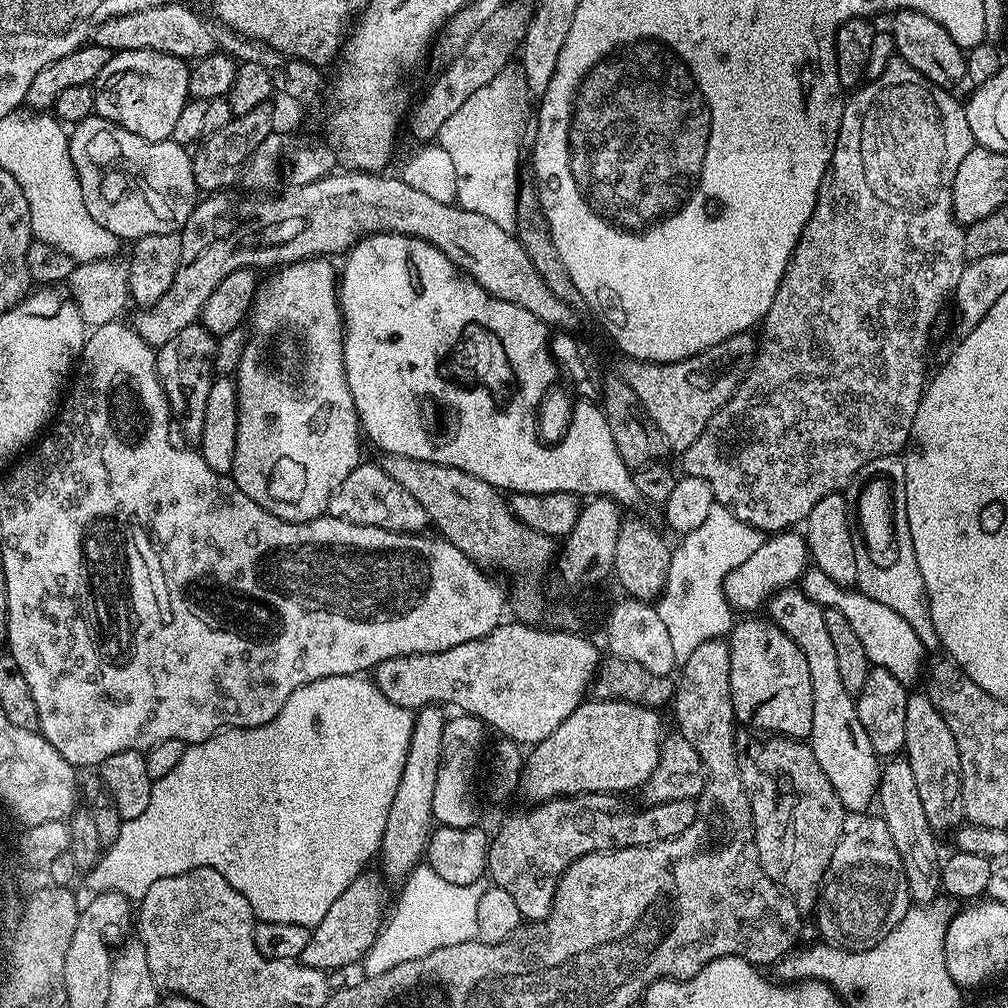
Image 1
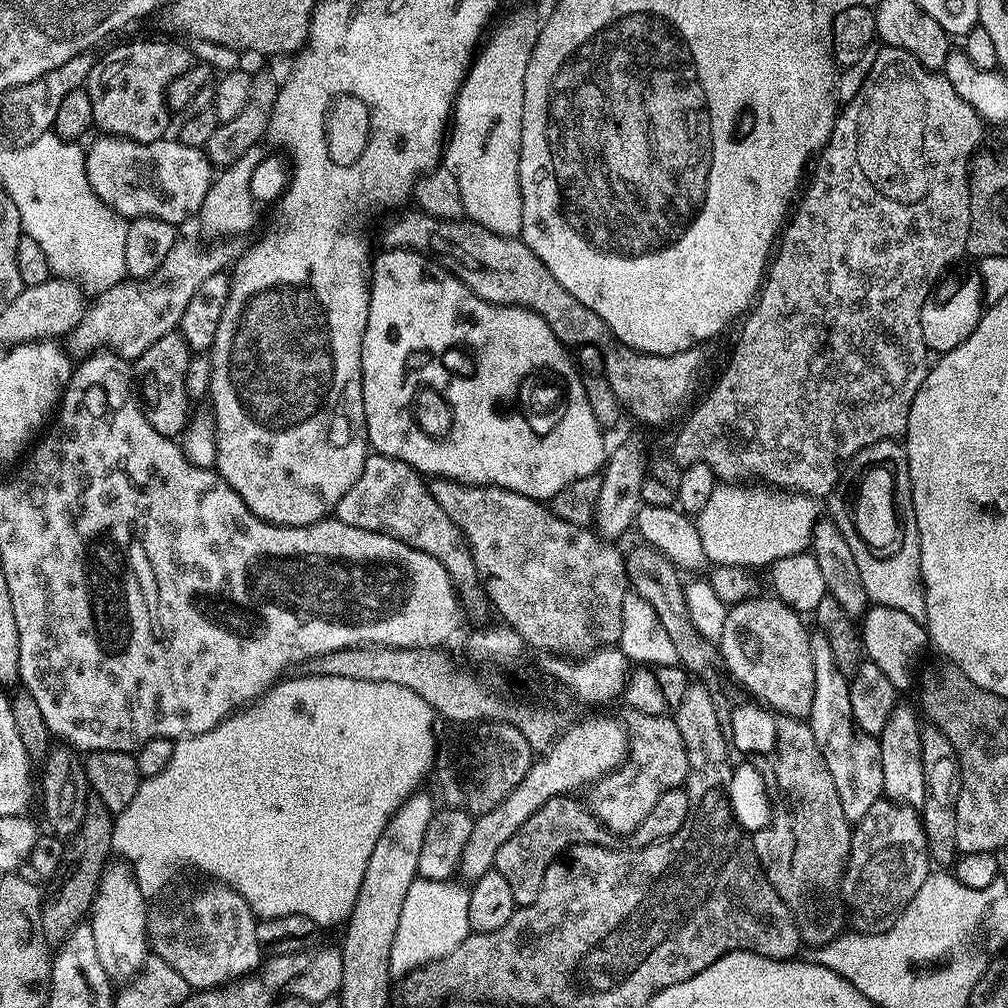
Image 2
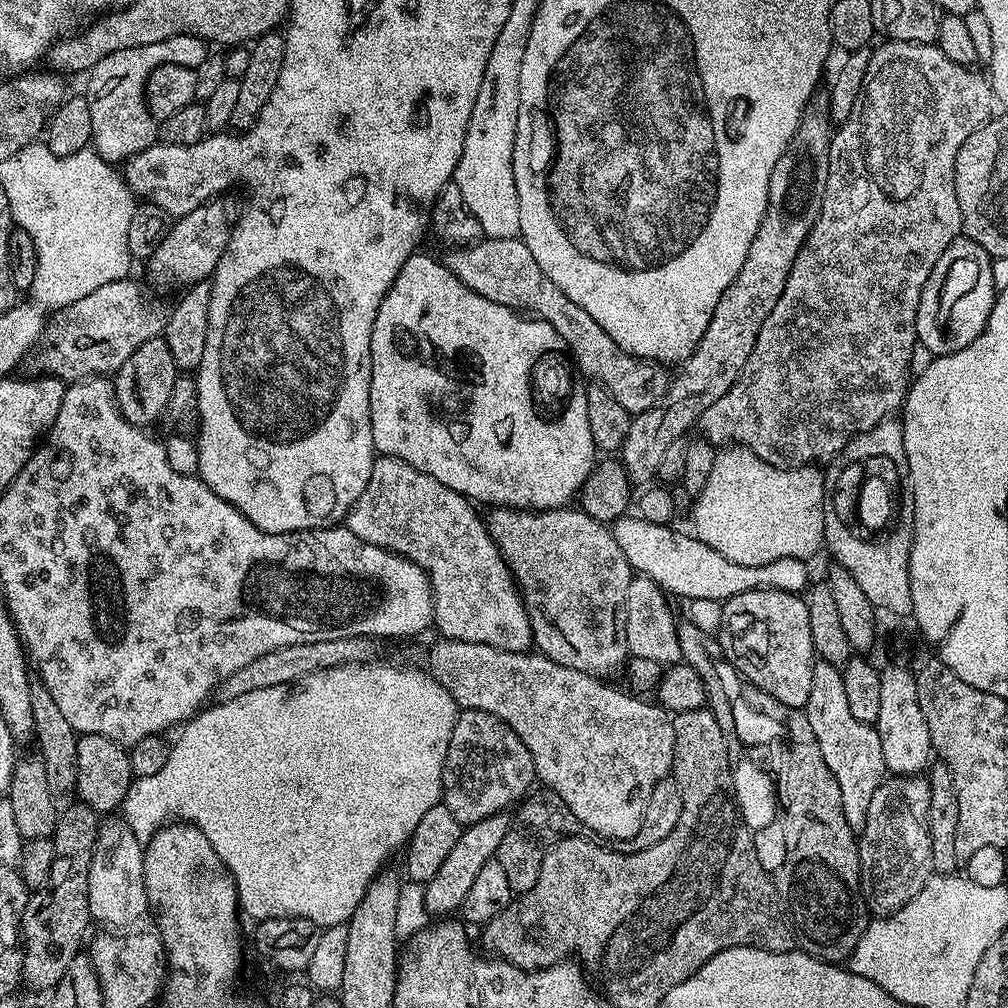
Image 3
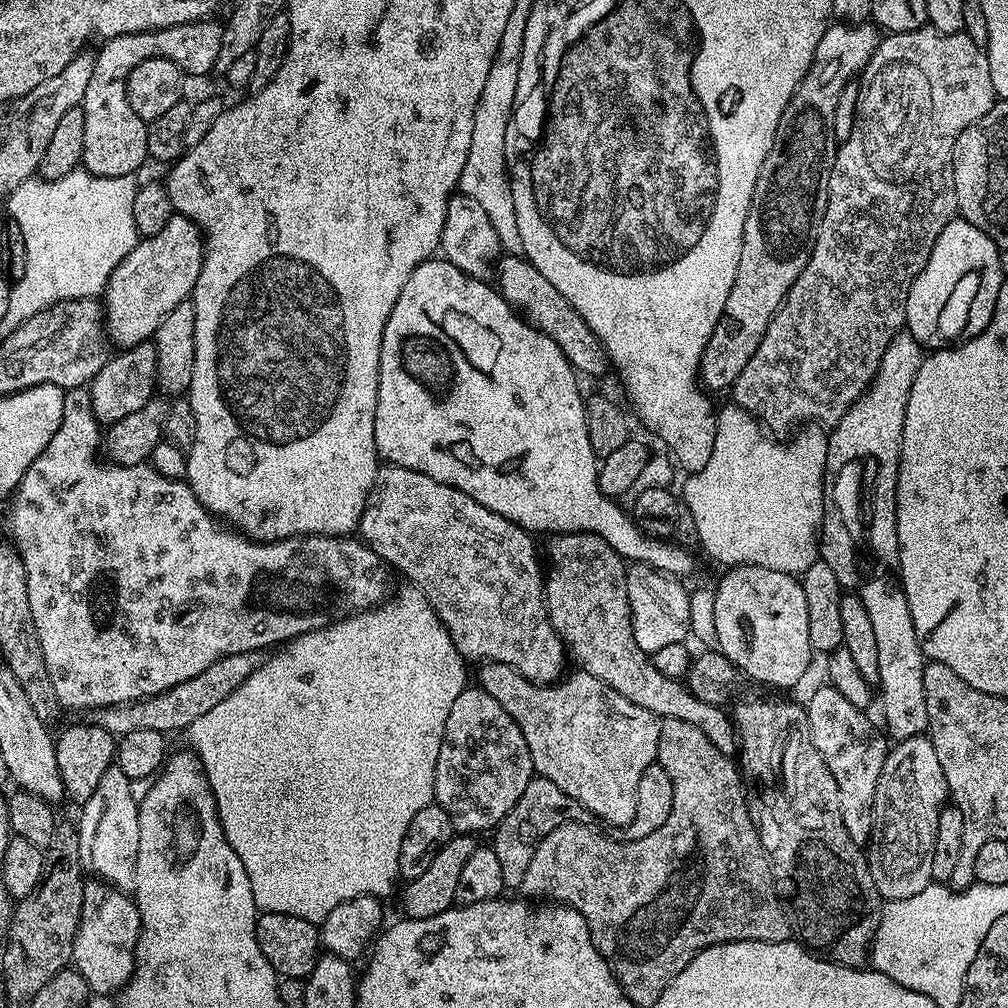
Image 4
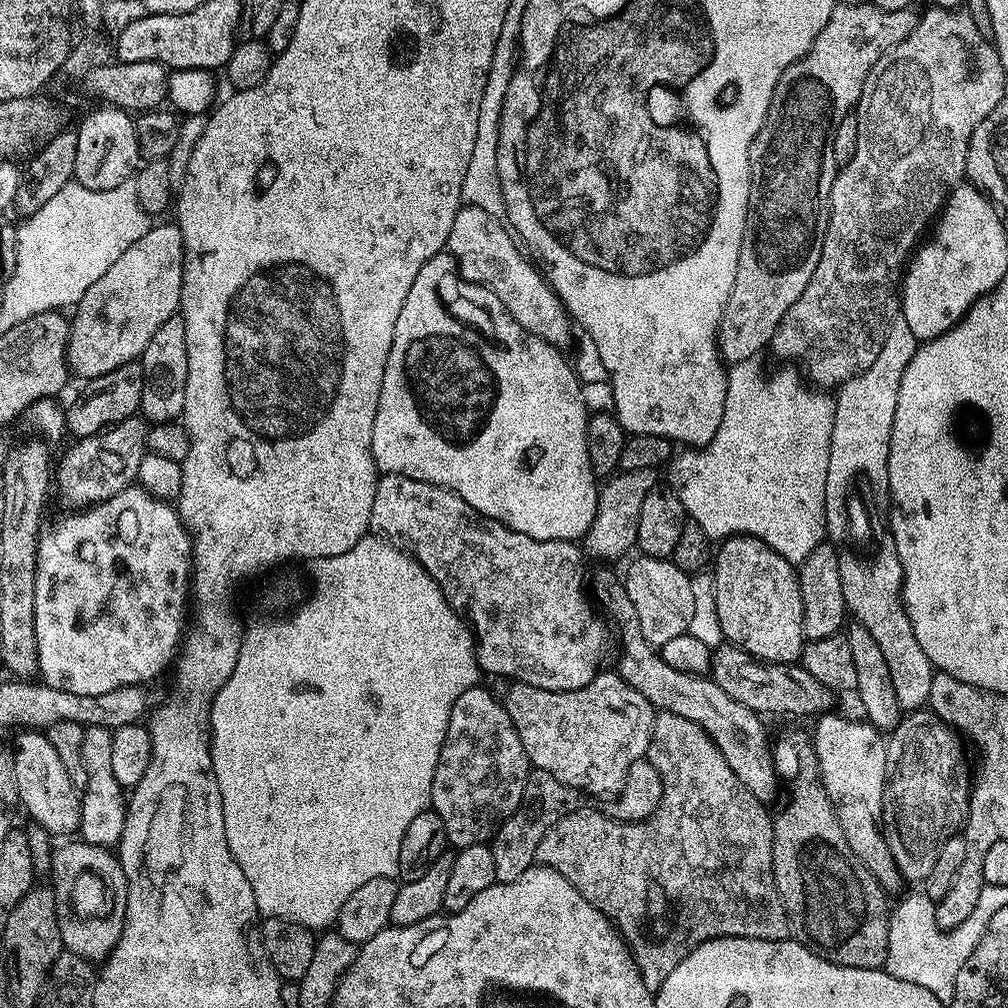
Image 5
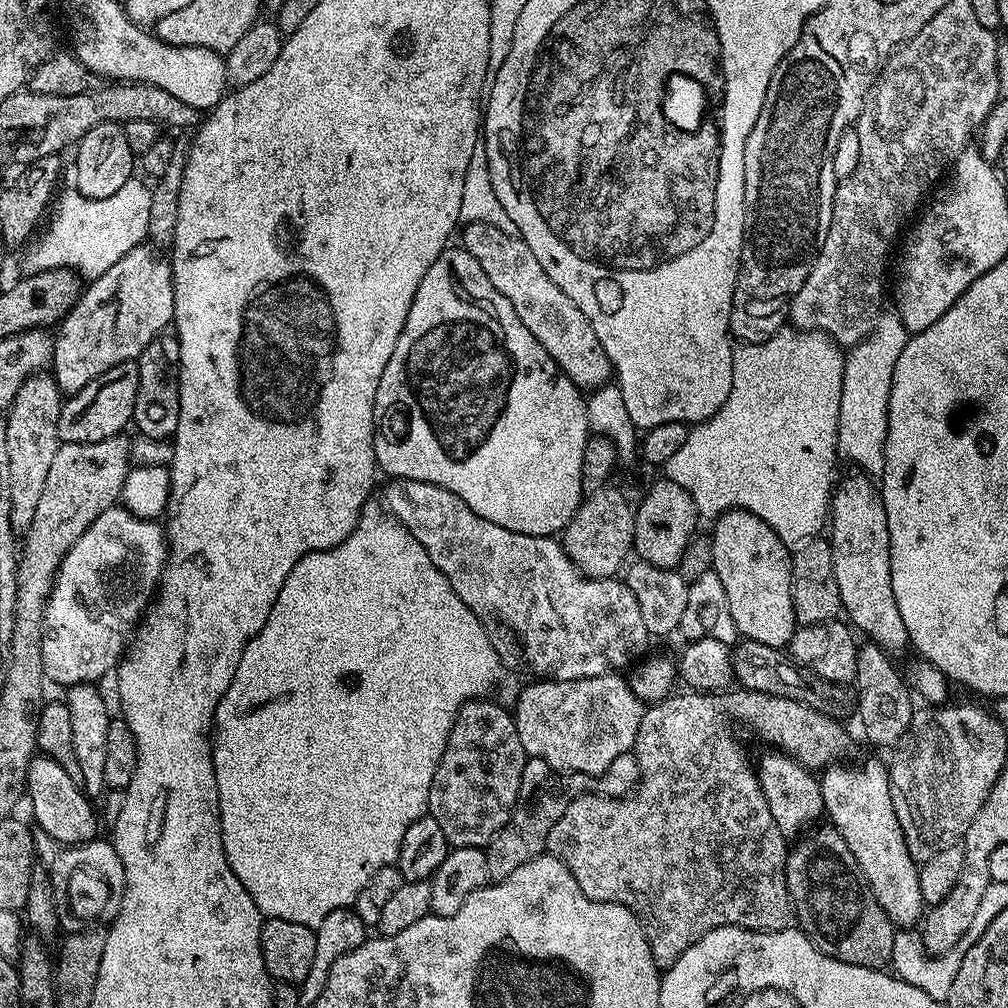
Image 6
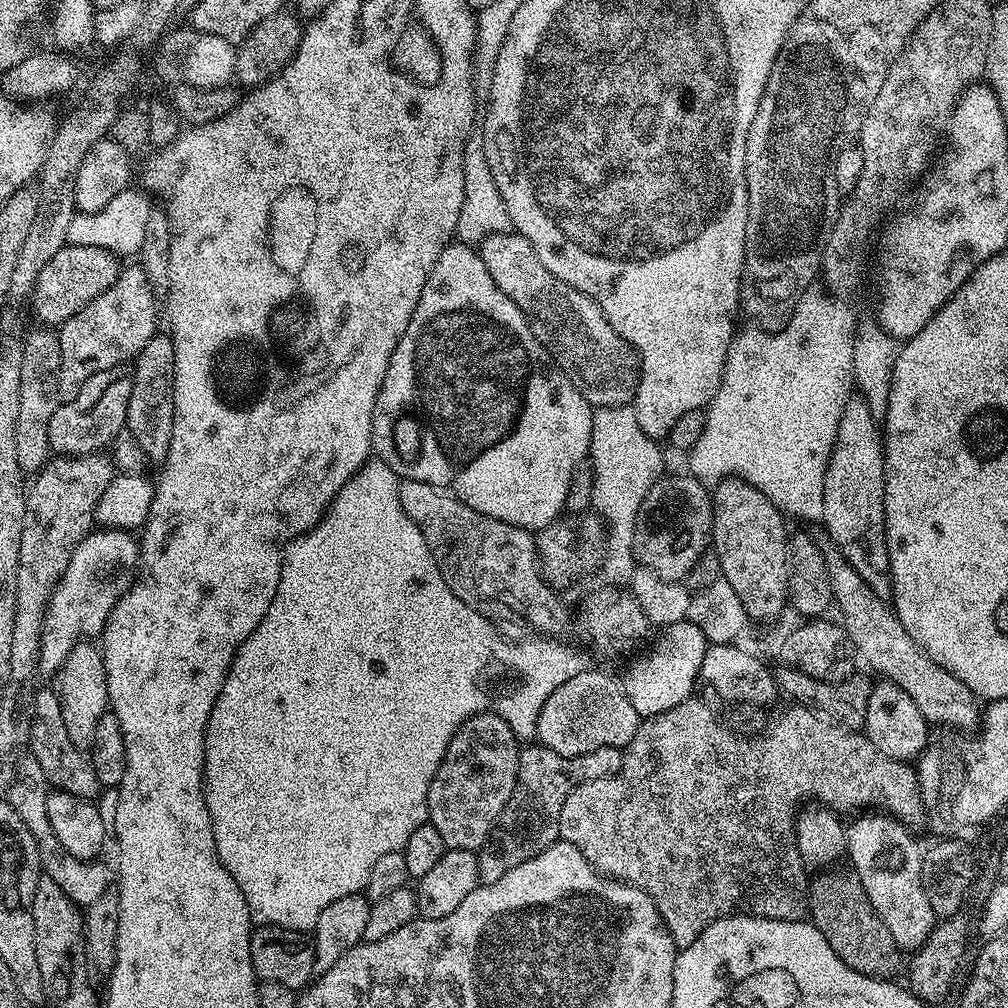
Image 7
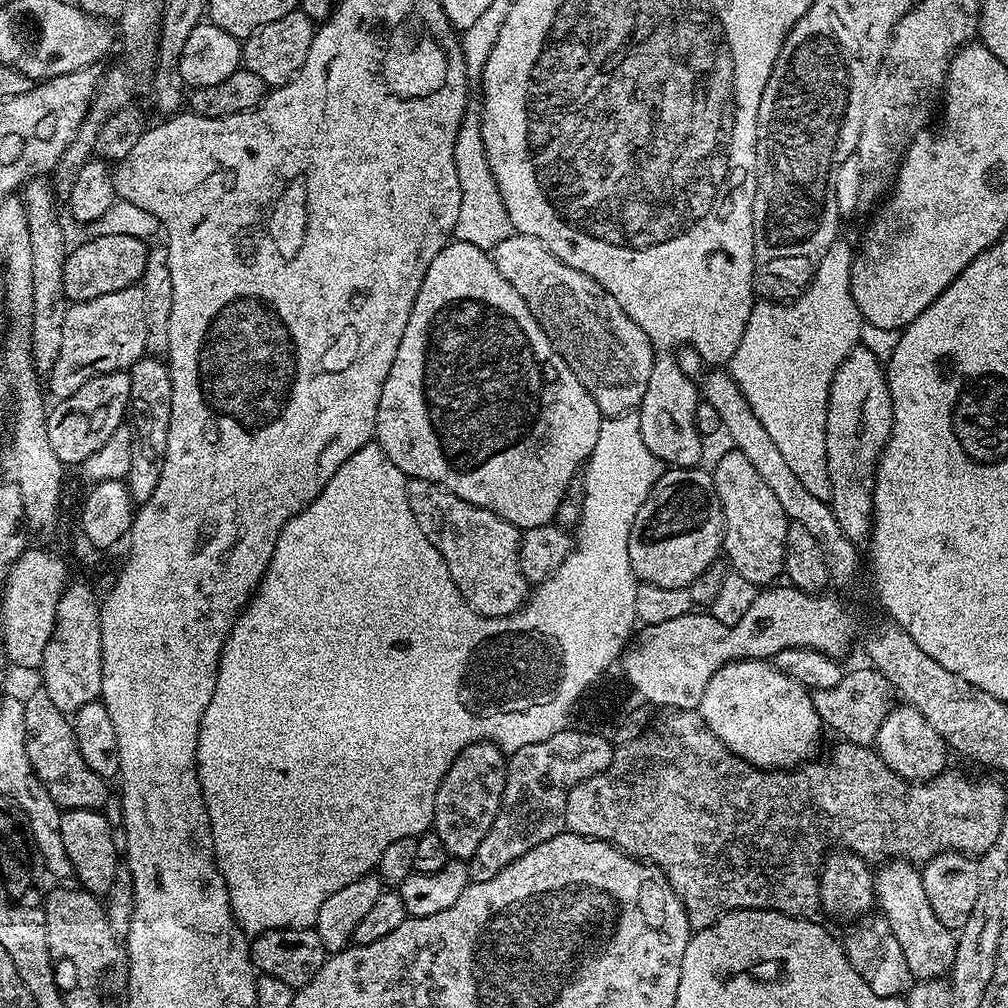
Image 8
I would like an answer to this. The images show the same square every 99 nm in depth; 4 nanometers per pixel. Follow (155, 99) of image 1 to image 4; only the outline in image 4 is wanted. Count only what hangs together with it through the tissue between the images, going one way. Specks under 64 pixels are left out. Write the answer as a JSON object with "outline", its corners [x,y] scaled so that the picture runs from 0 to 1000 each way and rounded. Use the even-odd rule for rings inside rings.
{"outline":[[[207,18],[204,20],[197,20],[196,22],[185,22],[181,26],[169,26],[165,30],[153,30],[152,32],[138,32],[137,34],[121,34],[117,38],[109,38],[102,41],[98,45],[99,52],[94,53],[95,61],[93,62],[93,73],[89,73],[89,85],[85,85],[85,93],[83,94],[82,109],[85,113],[85,137],[81,141],[81,165],[89,173],[94,175],[104,175],[105,177],[117,177],[118,175],[129,175],[138,172],[138,167],[142,165],[143,159],[148,158],[147,146],[145,145],[145,133],[147,132],[147,125],[145,120],[137,117],[137,113],[133,113],[133,109],[129,109],[129,101],[127,100],[127,74],[133,69],[133,65],[137,65],[141,62],[145,62],[145,58],[165,58],[172,60],[178,67],[183,68],[184,72],[190,73],[190,71],[210,71],[216,62],[216,50],[220,50],[220,34],[221,27],[216,23],[213,24],[213,19]]]}

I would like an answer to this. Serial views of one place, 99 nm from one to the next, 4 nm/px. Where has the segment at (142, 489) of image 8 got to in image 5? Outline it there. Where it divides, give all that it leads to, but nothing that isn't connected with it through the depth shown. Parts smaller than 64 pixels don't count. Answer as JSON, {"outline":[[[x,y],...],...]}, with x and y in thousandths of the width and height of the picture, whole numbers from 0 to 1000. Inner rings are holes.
{"outline":[[[176,312],[165,315],[161,323],[153,330],[153,335],[145,339],[145,347],[139,352],[141,363],[141,395],[138,412],[148,422],[169,421],[178,418],[183,412],[185,403],[185,371],[187,356],[185,355],[185,323],[182,313]]]}

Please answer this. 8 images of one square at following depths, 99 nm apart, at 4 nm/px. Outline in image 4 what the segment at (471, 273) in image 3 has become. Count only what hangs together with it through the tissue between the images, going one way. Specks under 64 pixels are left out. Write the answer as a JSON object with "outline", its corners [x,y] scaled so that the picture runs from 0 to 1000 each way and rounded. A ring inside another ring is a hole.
{"outline":[[[497,253],[490,266],[490,278],[500,299],[525,321],[554,339],[558,351],[562,351],[576,374],[599,373],[605,369],[603,349],[589,327],[581,323],[577,312],[573,312],[573,308],[569,308],[569,304],[565,304],[565,300],[562,300],[562,296],[558,296],[558,292],[554,292],[554,288],[546,284],[546,280],[542,280],[539,272],[534,272],[534,268],[524,257],[520,254]]]}

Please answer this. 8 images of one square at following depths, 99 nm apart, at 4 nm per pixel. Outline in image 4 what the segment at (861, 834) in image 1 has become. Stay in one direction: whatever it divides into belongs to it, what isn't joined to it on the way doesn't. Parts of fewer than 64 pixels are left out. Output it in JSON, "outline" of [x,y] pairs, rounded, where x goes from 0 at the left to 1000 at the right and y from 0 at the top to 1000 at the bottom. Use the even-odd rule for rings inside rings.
{"outline":[[[920,729],[904,730],[882,741],[875,768],[871,772],[871,780],[867,784],[865,826],[859,838],[863,871],[867,871],[867,879],[874,894],[903,891],[903,887],[911,887],[911,883],[919,883],[919,879],[926,876],[927,831],[931,827],[933,805],[941,794],[940,777],[935,768],[935,760],[931,760],[931,748]]]}

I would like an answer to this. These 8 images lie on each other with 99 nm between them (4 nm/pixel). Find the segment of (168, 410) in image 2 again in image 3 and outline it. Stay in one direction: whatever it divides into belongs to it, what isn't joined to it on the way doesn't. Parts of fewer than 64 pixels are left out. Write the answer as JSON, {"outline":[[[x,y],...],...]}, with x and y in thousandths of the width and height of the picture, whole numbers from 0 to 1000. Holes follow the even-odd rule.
{"outline":[[[162,332],[149,335],[149,339],[141,339],[125,359],[113,371],[115,387],[115,404],[125,415],[125,419],[136,423],[148,423],[162,414],[163,405],[169,399],[169,391],[175,382],[177,366],[169,351],[169,343],[165,343]]]}

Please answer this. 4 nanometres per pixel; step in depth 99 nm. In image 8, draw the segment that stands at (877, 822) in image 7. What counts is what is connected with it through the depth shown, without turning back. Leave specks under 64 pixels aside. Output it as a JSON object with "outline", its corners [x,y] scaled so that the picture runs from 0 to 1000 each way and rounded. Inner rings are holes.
{"outline":[[[886,851],[876,854],[867,865],[869,891],[885,929],[891,931],[895,946],[899,946],[899,958],[903,958],[906,969],[909,972],[927,972],[943,965],[949,926],[931,915],[931,907],[927,907],[923,891],[919,891],[919,879],[915,879],[913,866],[914,862],[903,853]]]}

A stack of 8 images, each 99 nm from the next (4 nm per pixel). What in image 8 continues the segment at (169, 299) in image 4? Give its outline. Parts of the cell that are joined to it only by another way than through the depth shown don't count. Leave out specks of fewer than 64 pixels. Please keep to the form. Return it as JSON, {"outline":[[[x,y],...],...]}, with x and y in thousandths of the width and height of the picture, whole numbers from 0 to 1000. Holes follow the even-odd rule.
{"outline":[[[137,284],[125,288],[113,288],[113,292],[101,292],[101,296],[89,296],[72,301],[62,319],[62,343],[58,347],[58,357],[46,370],[46,385],[53,389],[56,397],[64,397],[89,375],[97,371],[121,369],[137,359],[144,352],[145,343],[145,308],[141,301],[141,288]]]}

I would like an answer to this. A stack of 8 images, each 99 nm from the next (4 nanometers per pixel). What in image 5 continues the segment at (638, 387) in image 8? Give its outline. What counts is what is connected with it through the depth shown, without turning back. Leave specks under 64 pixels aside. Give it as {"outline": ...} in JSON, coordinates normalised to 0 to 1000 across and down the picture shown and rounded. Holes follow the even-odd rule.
{"outline":[[[460,202],[450,216],[450,224],[446,224],[443,249],[452,255],[455,269],[471,276],[480,285],[486,287],[498,300],[498,304],[502,304],[502,308],[510,315],[510,319],[514,319],[520,324],[521,329],[538,335],[543,341],[548,341],[554,346],[563,346],[563,341],[567,337],[567,325],[569,326],[563,308],[547,282],[540,277],[540,271],[518,249],[513,235],[505,229],[497,215],[482,212],[482,208],[474,208],[474,204],[469,202]]]}

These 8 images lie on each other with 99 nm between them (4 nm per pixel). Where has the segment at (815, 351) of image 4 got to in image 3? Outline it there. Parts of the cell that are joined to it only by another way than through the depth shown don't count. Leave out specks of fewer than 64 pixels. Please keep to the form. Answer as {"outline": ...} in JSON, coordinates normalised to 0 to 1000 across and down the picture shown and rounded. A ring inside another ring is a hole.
{"outline":[[[894,40],[876,41],[874,48],[865,48],[863,65],[859,65],[859,77],[853,86],[851,101],[847,101],[847,109],[843,109],[843,117],[826,130],[823,141],[823,169],[819,173],[819,192],[815,192],[815,208],[800,236],[796,248],[792,248],[792,256],[788,256],[788,264],[784,264],[784,272],[780,276],[780,284],[776,294],[768,303],[768,308],[756,319],[756,327],[752,327],[752,339],[748,339],[748,347],[744,347],[744,355],[740,355],[740,363],[736,363],[736,371],[694,413],[692,422],[697,436],[707,442],[733,442],[743,444],[752,454],[764,458],[773,464],[797,464],[810,462],[832,453],[832,450],[848,433],[863,427],[876,417],[894,408],[901,391],[903,366],[905,364],[905,348],[911,340],[909,336],[909,309],[915,288],[928,268],[931,256],[953,233],[954,212],[950,208],[950,192],[946,192],[946,161],[950,157],[950,149],[966,129],[978,122],[986,111],[984,84],[963,66],[942,62],[933,49],[932,43],[912,44],[911,42],[895,42]]]}

